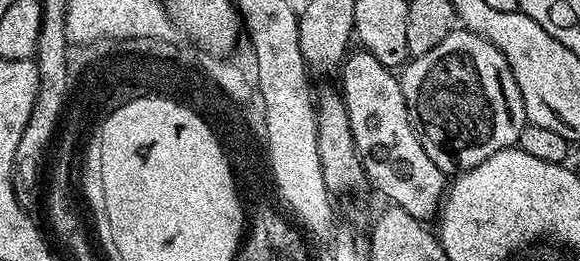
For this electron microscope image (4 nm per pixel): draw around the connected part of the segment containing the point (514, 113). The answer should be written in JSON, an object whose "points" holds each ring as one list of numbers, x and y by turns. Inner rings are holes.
{"points":[[454,28,435,48,412,57,402,67,401,81,421,148,448,176,472,170,489,156,512,149,527,122,521,92,505,56,466,28]]}

